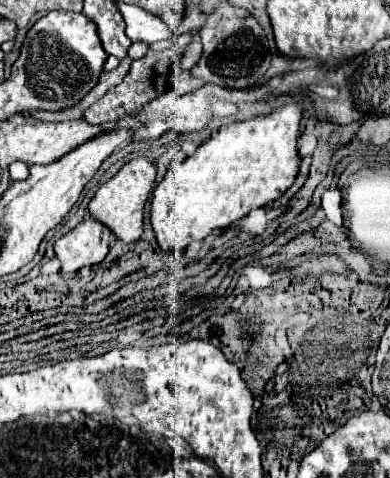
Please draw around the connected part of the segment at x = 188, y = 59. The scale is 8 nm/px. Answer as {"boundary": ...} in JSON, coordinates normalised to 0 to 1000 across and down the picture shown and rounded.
{"boundary":[[[490,65],[487,71],[492,75],[492,88],[479,98],[477,109],[472,111],[464,128],[459,130],[459,138],[469,146],[487,146],[490,140],[495,140],[505,132],[521,107],[510,67]]]}

